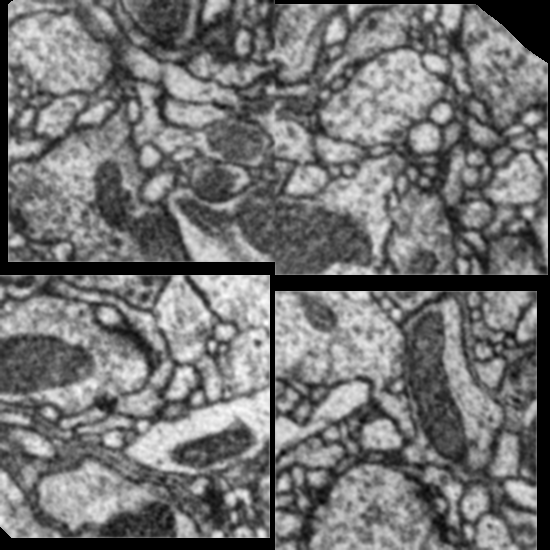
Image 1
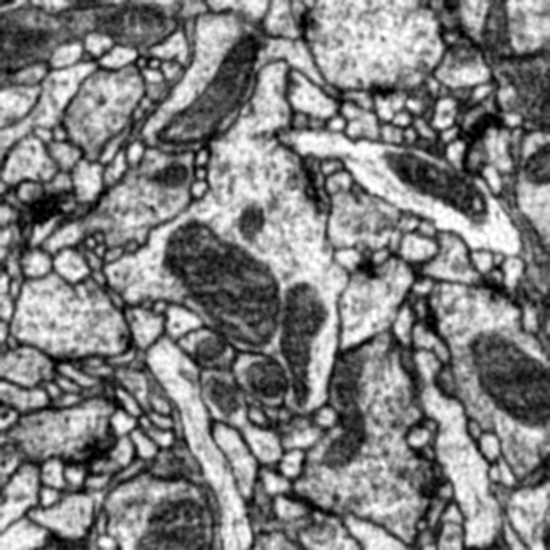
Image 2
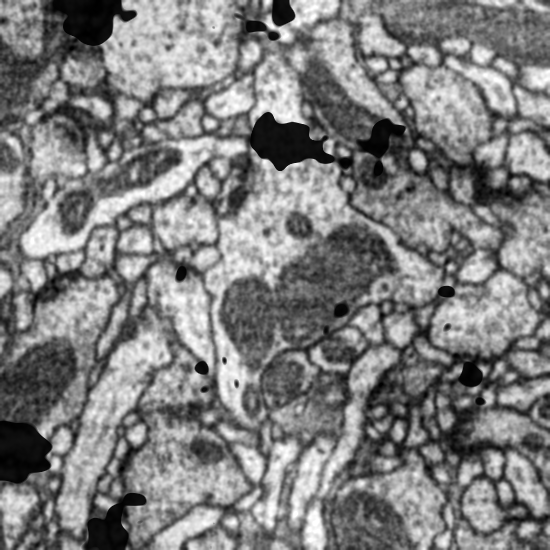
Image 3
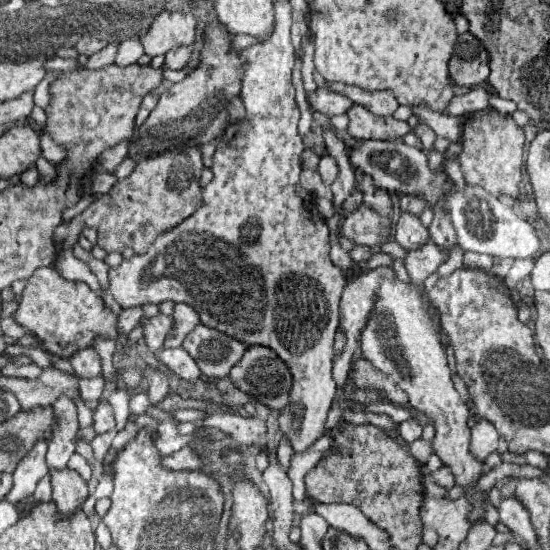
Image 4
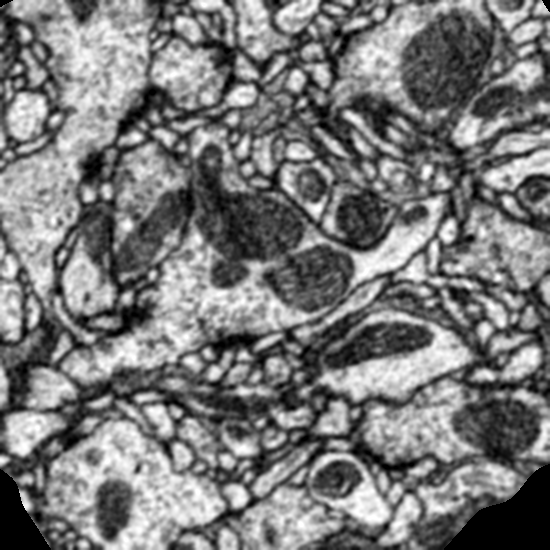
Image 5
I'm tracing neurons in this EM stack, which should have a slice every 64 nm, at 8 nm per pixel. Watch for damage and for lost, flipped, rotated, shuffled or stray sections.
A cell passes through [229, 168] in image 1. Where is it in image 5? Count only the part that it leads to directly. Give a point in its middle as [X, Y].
[361, 218]

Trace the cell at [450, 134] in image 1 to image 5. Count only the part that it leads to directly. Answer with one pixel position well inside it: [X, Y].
[149, 214]

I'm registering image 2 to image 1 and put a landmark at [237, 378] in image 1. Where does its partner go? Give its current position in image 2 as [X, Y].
[380, 218]

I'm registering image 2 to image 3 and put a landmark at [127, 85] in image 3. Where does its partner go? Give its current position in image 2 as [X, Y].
[422, 85]

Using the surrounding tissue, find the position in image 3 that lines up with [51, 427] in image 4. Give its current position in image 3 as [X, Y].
[498, 427]

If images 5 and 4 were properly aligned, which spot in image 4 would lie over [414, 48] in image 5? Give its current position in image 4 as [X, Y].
[152, 512]

